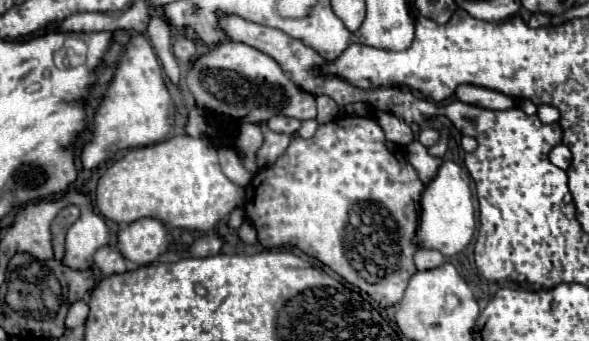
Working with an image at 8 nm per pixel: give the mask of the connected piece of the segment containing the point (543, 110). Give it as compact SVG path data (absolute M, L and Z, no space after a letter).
M542 104L542 106L538 106L538 118L544 124L552 124L552 122L558 122L560 112L554 106L550 106L550 104Z

